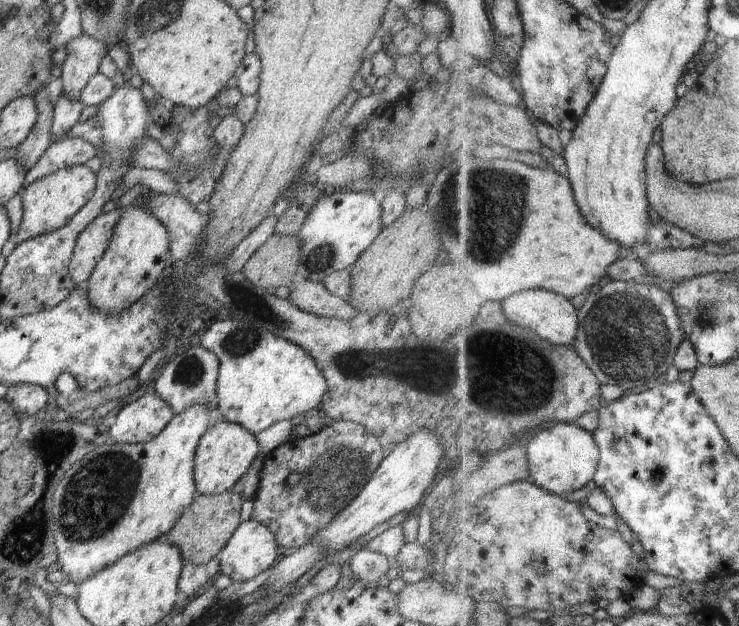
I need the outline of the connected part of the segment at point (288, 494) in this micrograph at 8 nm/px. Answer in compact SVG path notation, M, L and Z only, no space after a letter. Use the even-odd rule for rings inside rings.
M347 420L334 421L331 426L326 426L323 430L320 430L318 434L312 434L307 438L290 439L289 442L286 442L284 445L281 445L279 448L276 448L266 455L258 491L253 499L254 511L252 512L251 519L266 526L274 534L278 546L283 546L284 548L296 547L297 549L300 549L301 547L308 545L318 535L318 532L321 532L337 515L340 515L340 512L343 512L353 501L355 501L358 494L364 489L364 486L372 479L374 472L379 468L385 456L386 451L379 443L377 443L376 436L368 433L360 424ZM290 474L300 474L300 482L298 482L296 486L288 484L287 479Z

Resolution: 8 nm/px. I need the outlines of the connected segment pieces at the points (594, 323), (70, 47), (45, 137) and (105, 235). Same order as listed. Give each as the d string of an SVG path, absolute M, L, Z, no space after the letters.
M612 280L604 288L594 290L594 292L587 298L584 306L579 310L579 324L580 333L576 340L575 346L579 351L579 354L587 361L587 364L591 366L592 371L599 377L602 384L618 385L622 387L625 392L639 392L647 390L648 384L652 384L654 380L660 380L664 378L666 374L675 366L675 357L679 352L679 347L684 343L687 338L687 331L683 326L683 318L679 310L679 306L672 293L668 293L659 286L650 286L641 284L638 282L616 281Z
M83 33L66 46L66 61L62 66L63 94L71 101L80 101L82 90L99 72L100 60L107 55L107 44Z
M43 86L36 95L32 96L39 111L39 118L28 137L17 147L18 150L16 150L14 157L21 168L26 171L26 174L37 164L37 161L53 143L51 127L54 107L47 98L45 88Z
M117 208L107 214L100 214L78 236L69 265L69 274L76 286L82 286L90 279L110 245L122 212L124 210Z

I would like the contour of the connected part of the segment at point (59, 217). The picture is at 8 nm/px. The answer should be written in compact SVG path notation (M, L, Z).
M86 164L73 165L31 183L24 190L22 198L24 209L22 223L17 234L12 236L16 244L65 228L95 192L95 174Z

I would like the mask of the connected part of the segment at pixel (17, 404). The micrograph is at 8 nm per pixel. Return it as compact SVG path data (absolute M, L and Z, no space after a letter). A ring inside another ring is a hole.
M27 383L10 385L5 397L14 413L26 416L35 416L47 406L48 399L48 392L43 387Z

